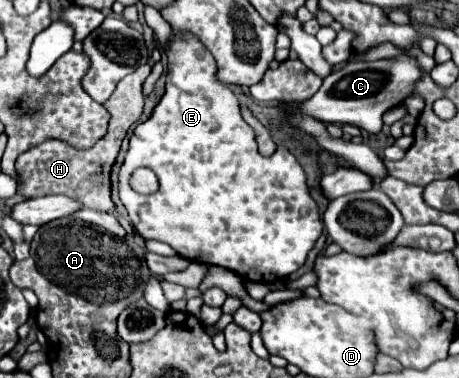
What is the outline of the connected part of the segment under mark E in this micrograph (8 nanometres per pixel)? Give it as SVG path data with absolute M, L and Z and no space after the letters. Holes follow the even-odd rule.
M172 32L170 36L170 42L164 50L166 54L166 94L162 96L162 100L158 102L158 106L154 108L152 116L138 124L130 136L130 146L128 146L128 152L126 152L126 158L120 166L120 176L118 176L118 192L120 192L120 200L124 204L124 208L128 210L128 216L132 220L132 226L134 230L144 238L144 240L158 240L158 242L164 242L168 246L172 246L182 258L188 258L192 262L202 262L202 264L210 264L210 266L222 266L222 268L228 268L232 272L236 272L242 280L248 280L248 282L264 282L264 284L274 284L274 282L280 282L284 278L288 278L292 272L296 272L304 262L306 262L306 256L308 252L314 248L316 240L320 238L322 230L324 230L324 224L322 224L322 218L320 218L320 212L318 212L318 204L314 202L314 198L310 196L310 190L308 190L308 184L306 184L306 172L302 170L302 166L298 164L298 160L294 158L294 154L284 148L282 144L276 148L276 152L270 156L270 158L264 158L260 156L258 148L256 148L256 136L254 136L254 130L244 122L242 114L240 114L240 106L238 106L238 98L236 94L226 86L222 84L218 78L216 78L216 60L212 58L212 54L204 48L204 44L200 44L200 40L186 32L186 34L178 34L178 32ZM136 168L150 168L158 180L160 180L160 188L156 194L150 194L150 196L142 196L138 192L134 192L128 184L128 178L130 174L136 170Z

